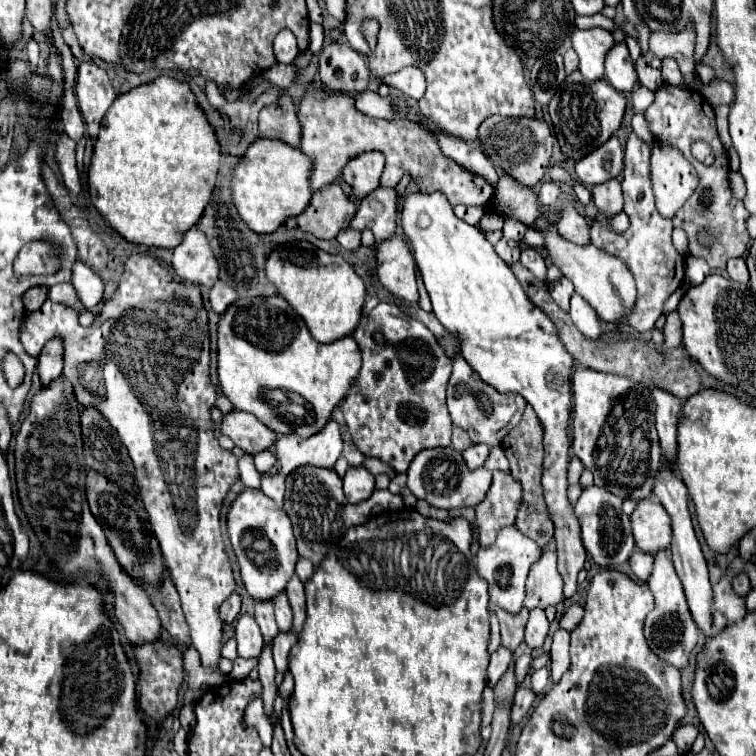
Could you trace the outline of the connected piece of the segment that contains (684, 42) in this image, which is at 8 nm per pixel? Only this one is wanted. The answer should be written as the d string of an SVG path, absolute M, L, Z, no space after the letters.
M685 28L679 34L669 32L651 32L649 34L649 50L653 50L659 58L675 58L681 74L685 76L685 82L689 86L693 76L693 44L695 44L695 32L691 28Z

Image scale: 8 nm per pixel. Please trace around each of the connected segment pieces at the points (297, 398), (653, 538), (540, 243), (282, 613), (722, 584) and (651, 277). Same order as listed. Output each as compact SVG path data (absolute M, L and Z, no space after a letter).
M283 296L271 298L239 298L221 316L219 322L219 382L223 394L235 404L237 410L249 412L265 422L277 434L297 434L309 438L325 428L331 420L331 412L349 394L353 380L361 370L359 344L353 336L341 338L339 342L319 344L311 338L307 324Z
M645 498L637 502L637 508L631 516L631 526L635 534L635 544L645 554L667 552L671 548L671 520L663 504Z
M526 227L525 235L520 244L521 248L526 248L527 246L531 247L538 246L538 248L540 249L545 248L544 238L539 233L537 233L537 231L534 231L533 228L529 227Z
M281 592L277 598L275 598L275 618L277 618L277 626L281 632L289 632L291 626L293 626L293 612L291 612L291 606L287 602L287 594Z
M737 558L731 568L725 572L725 576L719 580L719 584L713 586L713 594L715 594L715 602L713 602L713 608L723 612L727 616L729 622L737 622L739 618L743 618L747 614L747 608L745 608L745 596L737 596L735 590L731 588L731 578L737 574L737 572L743 572L747 570L747 566L743 564L741 558Z
M635 132L629 134L625 144L625 170L623 170L623 212L629 216L629 228L621 234L609 230L609 226L593 222L591 226L591 244L599 250L623 258L637 282L637 306L629 314L627 324L637 332L651 332L655 320L663 314L663 302L683 284L685 278L685 258L679 254L671 242L673 224L667 222L655 208L655 196L649 180L649 144L645 144Z

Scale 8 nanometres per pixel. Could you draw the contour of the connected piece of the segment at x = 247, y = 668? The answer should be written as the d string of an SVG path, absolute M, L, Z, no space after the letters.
M235 658L235 662L233 662L233 670L229 672L229 676L231 678L235 678L235 680L243 680L243 678L247 678L249 676L249 672L253 670L253 668L257 668L257 664L259 664L259 658Z

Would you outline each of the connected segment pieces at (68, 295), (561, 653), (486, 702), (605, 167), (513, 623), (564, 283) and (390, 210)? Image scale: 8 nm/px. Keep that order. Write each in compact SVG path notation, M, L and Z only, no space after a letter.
M61 282L57 286L51 286L49 288L49 298L55 300L55 302L63 302L63 304L69 304L75 312L81 312L83 310L83 304L77 300L75 296L75 290L73 290L73 284L69 282Z
M557 630L551 646L551 678L559 680L569 668L569 632Z
M486 686L483 691L481 729L485 726L491 725L493 711L494 711L493 688Z
M611 136L593 154L575 162L575 172L585 186L595 186L617 178L623 170L623 150L617 136Z
M495 610L495 614L501 626L503 644L511 650L517 650L517 646L523 642L523 632L525 632L529 610L523 610L521 614L507 614L505 610Z
M561 278L557 284L555 284L555 302L567 312L569 310L569 298L571 294L575 292L575 288L571 286L571 282L567 278Z
M377 188L365 196L357 206L357 216L351 222L351 228L365 230L369 228L377 240L387 240L395 236L397 228L397 196L393 188Z

